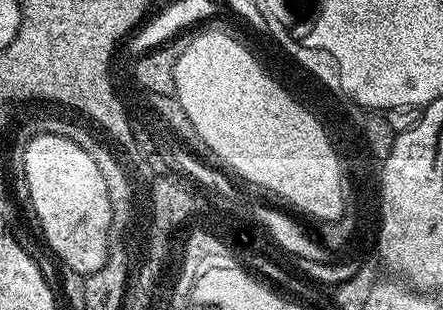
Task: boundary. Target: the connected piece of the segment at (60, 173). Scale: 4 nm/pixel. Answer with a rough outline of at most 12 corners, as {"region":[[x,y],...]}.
{"region":[[44,131],[20,168],[61,264],[110,254],[113,211],[95,160]]}

